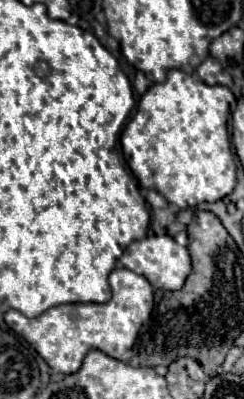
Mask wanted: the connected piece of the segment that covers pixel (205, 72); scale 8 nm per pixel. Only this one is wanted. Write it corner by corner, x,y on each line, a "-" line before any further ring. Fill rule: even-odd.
207,57
199,67
197,67
197,75
201,81
205,81
207,85
217,85
217,75
223,71
221,63
213,57

